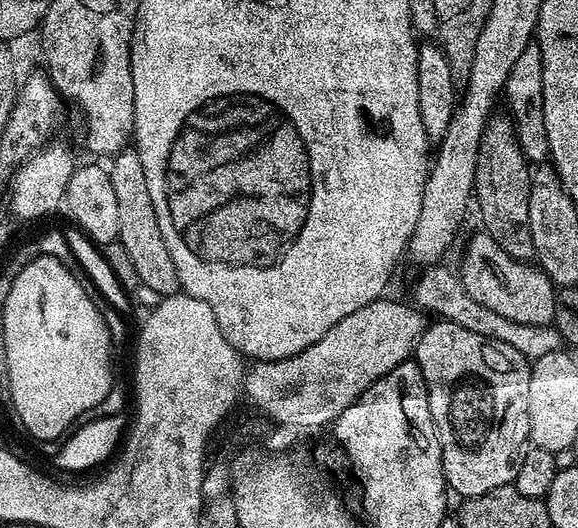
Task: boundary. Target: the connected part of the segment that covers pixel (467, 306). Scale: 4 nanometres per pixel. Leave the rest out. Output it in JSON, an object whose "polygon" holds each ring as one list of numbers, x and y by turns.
{"polygon":[[431,264,427,270,415,282,416,307,422,308,428,315,438,316,440,319,456,322,461,328,469,328,469,332,477,332,477,336,485,336,489,340,501,340,501,344,509,344,509,348,517,348,521,356,529,360,549,356,549,352,557,352,561,349,561,337,554,325,538,326,537,324,517,324,513,320,505,320,505,316,497,316,485,304,477,304,469,292,465,292,458,273,449,271,443,264]]}

